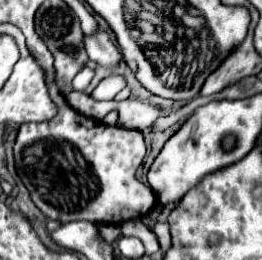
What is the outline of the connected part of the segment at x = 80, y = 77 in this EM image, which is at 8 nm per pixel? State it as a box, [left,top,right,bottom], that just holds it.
[72,67,94,91]

